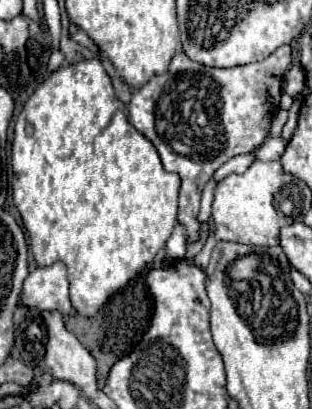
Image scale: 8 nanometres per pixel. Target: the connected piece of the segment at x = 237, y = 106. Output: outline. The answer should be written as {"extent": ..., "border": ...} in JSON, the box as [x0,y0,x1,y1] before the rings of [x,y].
{"extent":[129,45,291,245],"border":[[[281,45],[273,55],[263,61],[255,61],[249,65],[239,65],[231,69],[213,69],[191,61],[185,53],[177,53],[169,65],[169,71],[163,75],[155,75],[141,89],[133,91],[133,99],[129,103],[129,121],[131,125],[145,135],[153,147],[157,149],[165,171],[177,173],[181,177],[179,191],[179,213],[177,221],[185,227],[187,245],[199,241],[199,199],[203,185],[213,177],[213,173],[231,157],[239,153],[247,153],[257,149],[271,129],[273,113],[279,109],[281,101],[281,81],[285,71],[291,65],[291,47]]]}

